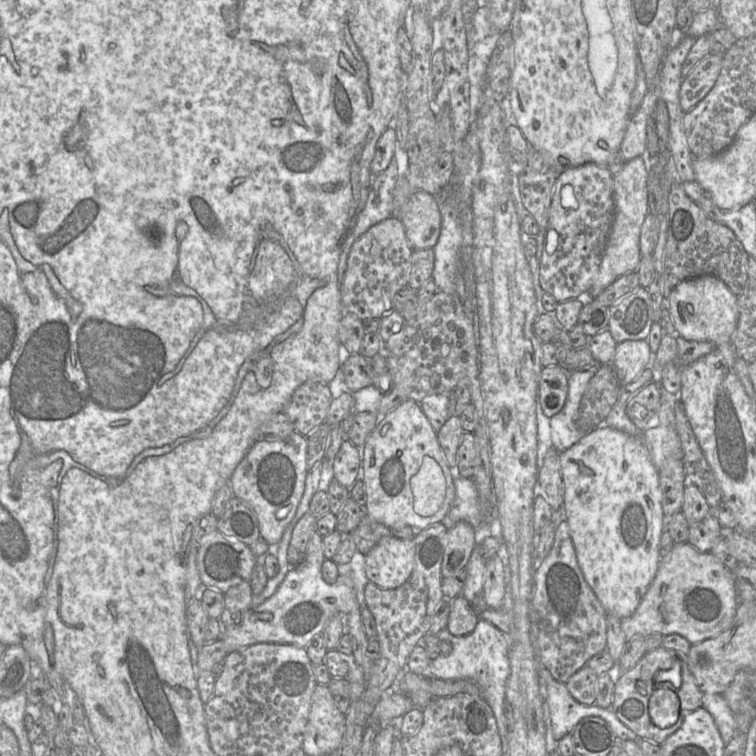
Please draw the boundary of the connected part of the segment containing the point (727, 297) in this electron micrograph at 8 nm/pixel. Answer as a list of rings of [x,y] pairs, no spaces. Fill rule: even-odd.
[[[706,274],[681,281],[669,296],[669,307],[677,336],[688,341],[710,341],[716,345],[732,341],[739,319],[738,296],[718,277]]]

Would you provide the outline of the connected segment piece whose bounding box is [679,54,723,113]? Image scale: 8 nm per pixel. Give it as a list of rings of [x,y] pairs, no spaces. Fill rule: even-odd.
[[[710,54],[692,69],[681,83],[679,98],[682,110],[689,112],[713,88],[722,66],[722,55]]]

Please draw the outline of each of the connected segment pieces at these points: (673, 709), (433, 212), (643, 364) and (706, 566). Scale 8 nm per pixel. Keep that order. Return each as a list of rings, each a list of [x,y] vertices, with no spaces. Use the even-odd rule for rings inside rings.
[[[661,687],[655,689],[649,698],[649,715],[659,728],[673,726],[680,715],[680,699],[674,691]]]
[[[413,191],[394,215],[403,223],[413,250],[434,248],[442,221],[436,196],[425,191]]]
[[[627,340],[618,343],[615,349],[612,366],[621,387],[630,384],[648,366],[653,354],[648,341]]]
[[[688,542],[675,543],[671,551],[661,557],[651,586],[636,611],[630,617],[621,620],[621,627],[627,641],[634,635],[647,637],[653,633],[664,636],[679,634],[694,645],[726,631],[733,622],[738,604],[733,572],[711,553],[700,552]]]

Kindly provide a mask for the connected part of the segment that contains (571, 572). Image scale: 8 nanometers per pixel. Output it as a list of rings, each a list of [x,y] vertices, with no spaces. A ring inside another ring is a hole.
[[[568,521],[557,527],[554,544],[534,571],[532,607],[538,614],[539,659],[557,681],[566,683],[587,661],[607,647],[607,612],[579,567]]]

